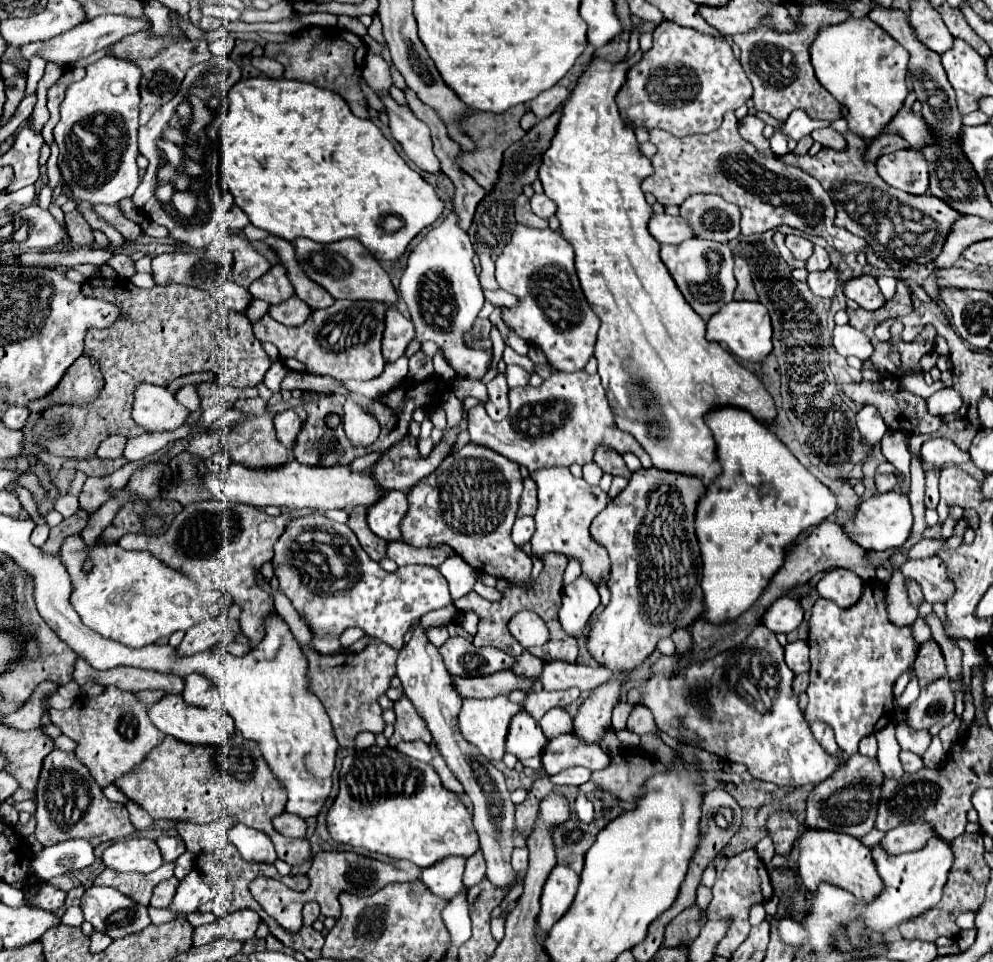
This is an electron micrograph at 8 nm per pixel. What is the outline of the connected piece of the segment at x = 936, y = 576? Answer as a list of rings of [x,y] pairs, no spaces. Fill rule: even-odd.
[[[937,556],[925,560],[907,560],[901,564],[901,572],[905,578],[917,580],[923,590],[923,598],[929,604],[945,602],[955,592],[953,582],[947,578],[947,568]]]

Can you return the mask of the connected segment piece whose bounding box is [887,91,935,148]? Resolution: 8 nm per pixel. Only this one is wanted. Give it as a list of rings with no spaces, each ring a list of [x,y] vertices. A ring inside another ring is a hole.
[[[913,91],[907,96],[905,108],[891,120],[891,124],[887,126],[887,132],[899,132],[905,140],[909,140],[909,144],[913,148],[921,148],[925,144],[931,144],[935,140],[933,132],[927,128],[925,120],[921,118],[921,114],[913,114],[911,112],[911,104],[917,100],[917,95]]]

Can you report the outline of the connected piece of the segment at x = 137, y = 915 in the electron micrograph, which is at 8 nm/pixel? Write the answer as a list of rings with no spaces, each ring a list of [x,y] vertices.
[[[91,886],[91,888],[87,888],[85,896],[81,898],[81,908],[83,908],[85,920],[91,922],[95,930],[107,932],[113,940],[125,938],[125,936],[129,936],[133,932],[141,932],[143,928],[147,928],[151,924],[147,906],[141,906],[141,904],[133,902],[129,896],[121,894],[119,890],[105,888],[105,886]]]

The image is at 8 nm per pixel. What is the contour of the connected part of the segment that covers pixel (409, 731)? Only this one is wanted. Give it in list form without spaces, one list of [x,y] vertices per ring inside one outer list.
[[[405,696],[399,702],[395,702],[393,710],[397,714],[397,722],[395,722],[395,732],[389,738],[391,748],[395,748],[399,742],[413,742],[413,740],[423,740],[427,744],[433,742],[425,726],[425,720],[417,714],[413,704]]]

